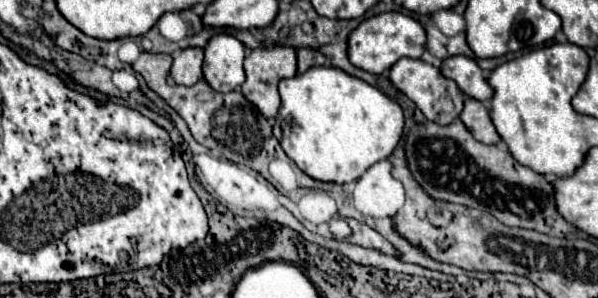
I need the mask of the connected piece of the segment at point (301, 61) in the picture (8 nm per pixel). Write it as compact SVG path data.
M297 48L297 72L299 74L309 70L311 66L327 66L327 64L329 60L321 52L313 48Z

